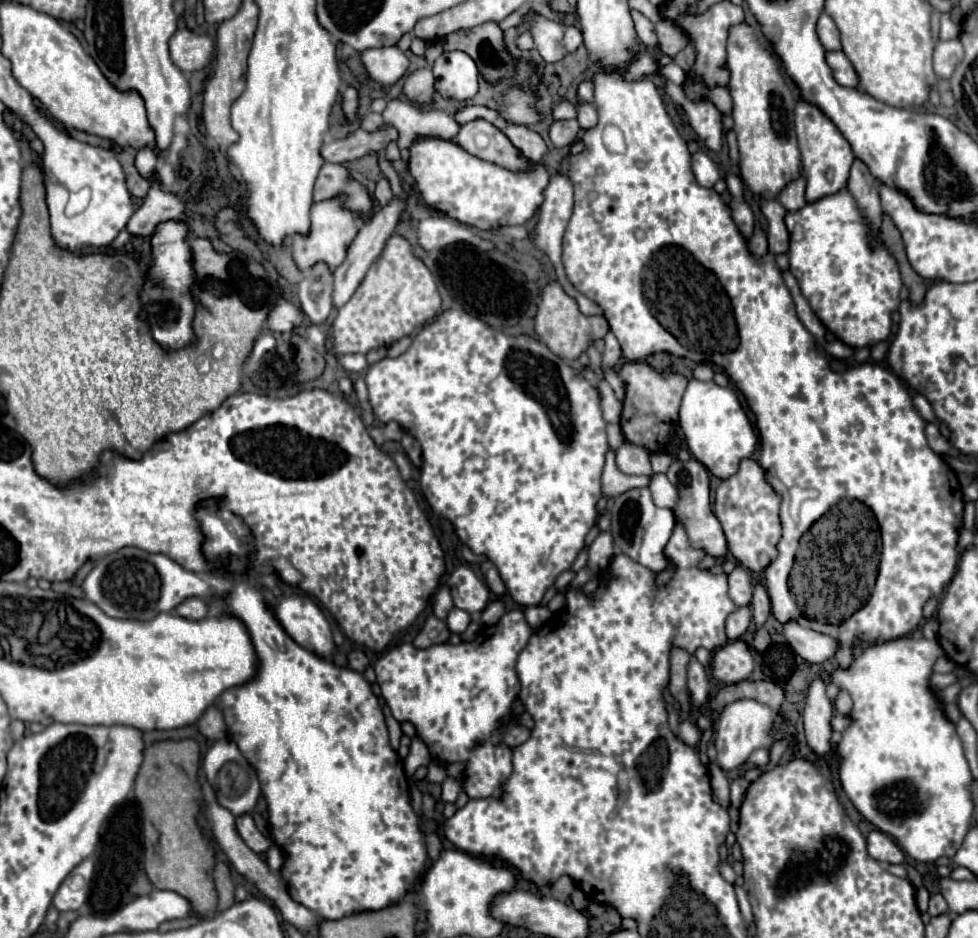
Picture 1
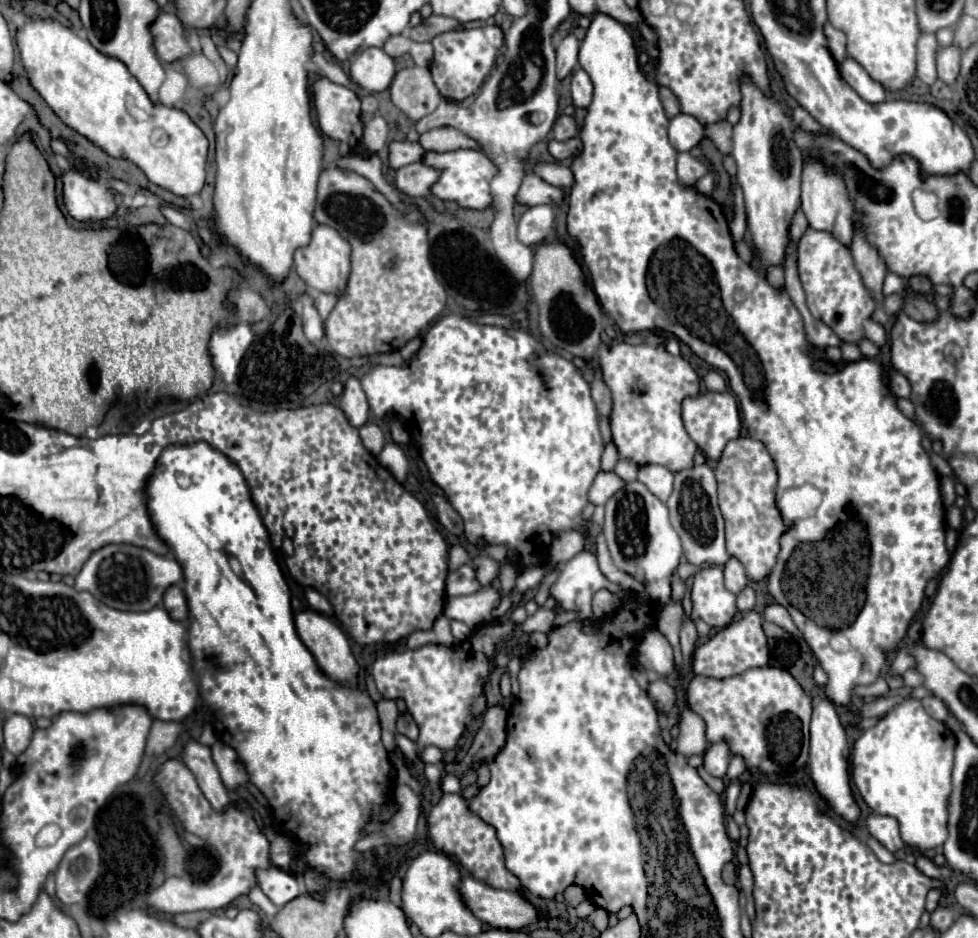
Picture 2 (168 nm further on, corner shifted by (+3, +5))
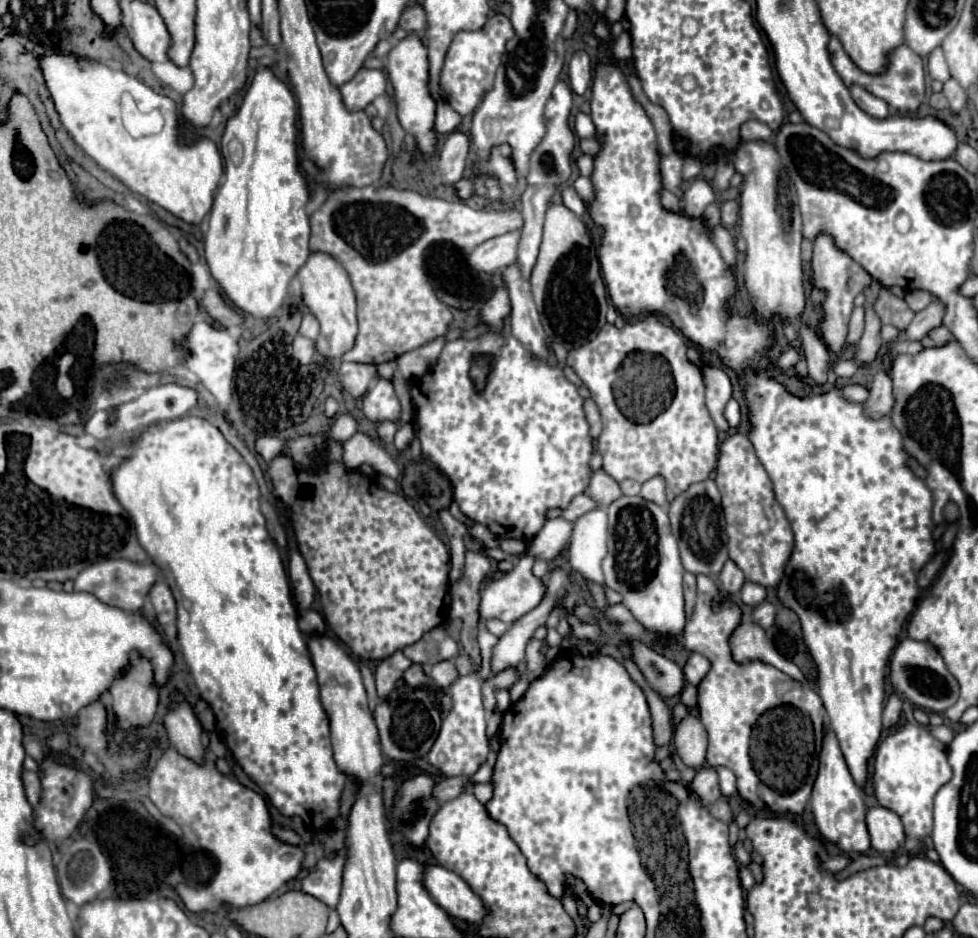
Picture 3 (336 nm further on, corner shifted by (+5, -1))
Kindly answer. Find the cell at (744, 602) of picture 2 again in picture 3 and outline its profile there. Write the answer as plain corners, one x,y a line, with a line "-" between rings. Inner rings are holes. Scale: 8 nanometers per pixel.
746,581
746,583
742,585
740,595
742,595
742,601
744,601
746,605
754,607
754,605
758,605
758,603
764,601
764,597
766,597
766,589
764,589
762,585
758,585
758,583
750,583
750,581

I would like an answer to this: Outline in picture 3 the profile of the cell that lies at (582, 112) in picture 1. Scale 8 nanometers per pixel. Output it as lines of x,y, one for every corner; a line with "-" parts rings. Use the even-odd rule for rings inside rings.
576,51
572,61
570,61
570,85
572,91
578,95
584,95
592,79
592,67
590,67
590,57
586,51

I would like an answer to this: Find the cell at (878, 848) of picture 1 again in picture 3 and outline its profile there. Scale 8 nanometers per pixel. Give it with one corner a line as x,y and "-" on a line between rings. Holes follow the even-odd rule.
872,807
866,815
872,847
880,853
894,853
904,845
904,827
898,815
886,807

